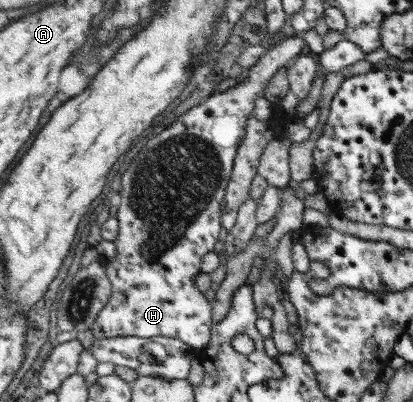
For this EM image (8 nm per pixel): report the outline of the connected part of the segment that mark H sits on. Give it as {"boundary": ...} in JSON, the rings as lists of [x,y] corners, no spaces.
{"boundary":[[[297,34],[288,36],[288,38],[282,38],[282,40],[276,42],[276,44],[269,46],[265,52],[266,54],[264,54],[264,58],[260,58],[260,62],[249,70],[248,77],[244,81],[244,84],[231,86],[226,92],[208,97],[206,102],[202,102],[200,105],[192,107],[192,110],[188,110],[188,112],[185,112],[180,118],[176,118],[176,122],[170,120],[170,126],[168,126],[168,128],[162,128],[164,134],[160,132],[156,138],[148,140],[148,156],[146,156],[146,146],[144,146],[144,150],[132,160],[130,168],[128,168],[128,170],[124,172],[124,176],[122,176],[122,192],[120,192],[122,200],[116,198],[116,202],[119,204],[117,212],[119,235],[114,241],[117,254],[114,262],[108,262],[106,260],[108,277],[110,277],[110,281],[112,281],[111,297],[108,304],[100,311],[98,318],[90,328],[94,340],[100,338],[116,338],[117,336],[139,336],[141,339],[169,336],[187,342],[196,350],[203,350],[210,344],[213,337],[213,326],[215,325],[213,322],[213,304],[208,302],[208,298],[204,296],[204,292],[198,290],[198,286],[196,286],[196,276],[198,276],[200,272],[203,272],[203,258],[206,254],[214,250],[214,244],[216,244],[216,240],[218,240],[218,236],[220,236],[220,232],[222,232],[223,224],[220,224],[220,216],[223,215],[223,204],[225,203],[228,183],[233,173],[237,148],[244,142],[244,138],[246,138],[246,128],[248,128],[247,122],[249,121],[249,116],[254,113],[254,106],[256,106],[255,100],[267,96],[270,79],[275,76],[278,70],[286,67],[286,64],[290,62],[290,58],[299,55],[306,45],[307,42],[304,41],[302,34]]]}

